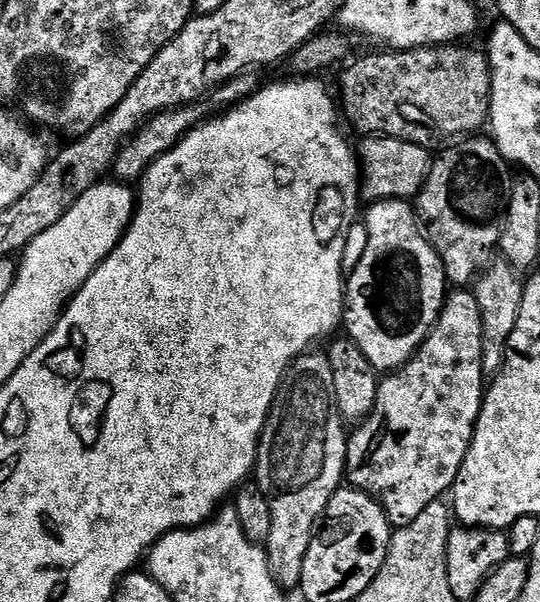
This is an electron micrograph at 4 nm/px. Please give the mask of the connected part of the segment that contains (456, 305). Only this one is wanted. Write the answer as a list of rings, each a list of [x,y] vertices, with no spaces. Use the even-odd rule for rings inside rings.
[[[469,290],[450,291],[445,302],[445,307],[441,310],[441,318],[433,328],[433,331],[430,332],[425,343],[418,348],[416,354],[413,355],[412,360],[408,364],[404,364],[402,368],[398,368],[395,372],[388,373],[378,383],[373,413],[371,413],[368,420],[364,421],[358,427],[361,429],[354,436],[352,434],[348,437],[347,447],[343,455],[343,463],[345,462],[346,466],[349,467],[349,476],[347,472],[348,483],[352,487],[359,489],[359,491],[373,497],[387,514],[389,523],[394,529],[399,529],[411,522],[415,522],[415,518],[419,518],[419,514],[423,514],[423,510],[427,510],[427,506],[431,506],[431,502],[442,499],[452,489],[453,483],[457,480],[459,470],[463,466],[463,458],[473,441],[473,430],[477,426],[477,419],[481,413],[481,401],[485,399],[486,394],[487,375],[484,372],[484,356],[481,349],[482,342],[483,322],[480,318],[479,302],[476,301],[474,293]]]

